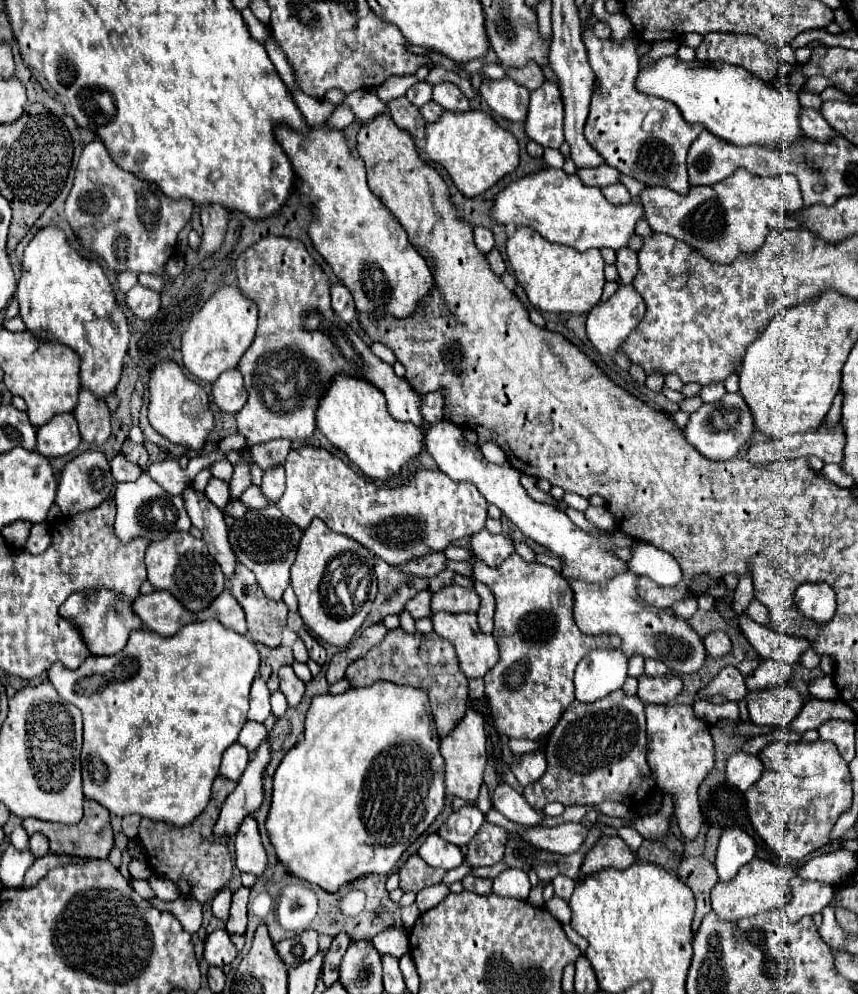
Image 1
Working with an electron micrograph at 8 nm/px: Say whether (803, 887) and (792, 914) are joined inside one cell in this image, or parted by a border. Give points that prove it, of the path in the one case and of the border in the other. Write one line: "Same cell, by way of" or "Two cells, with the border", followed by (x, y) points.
Same cell, by way of (797, 901)

